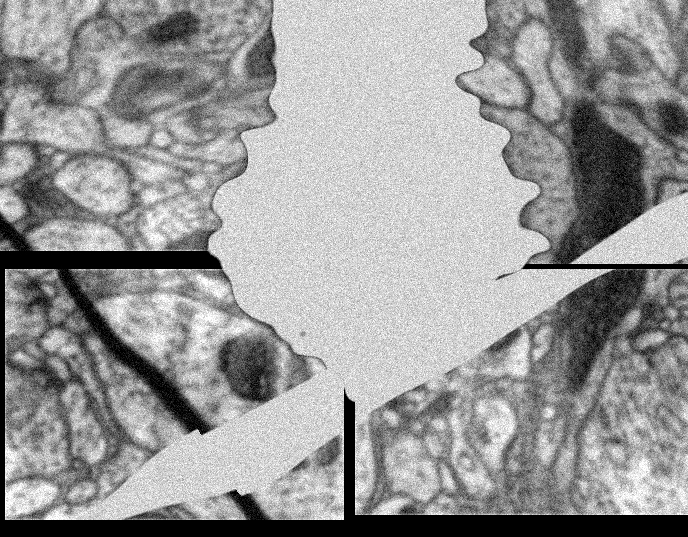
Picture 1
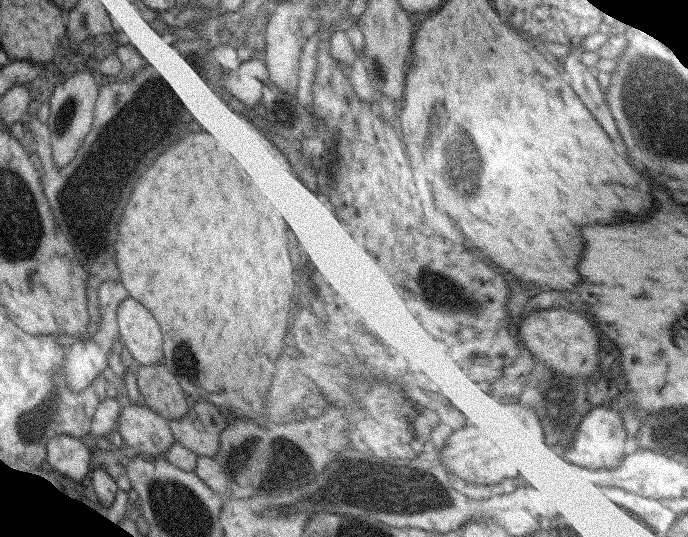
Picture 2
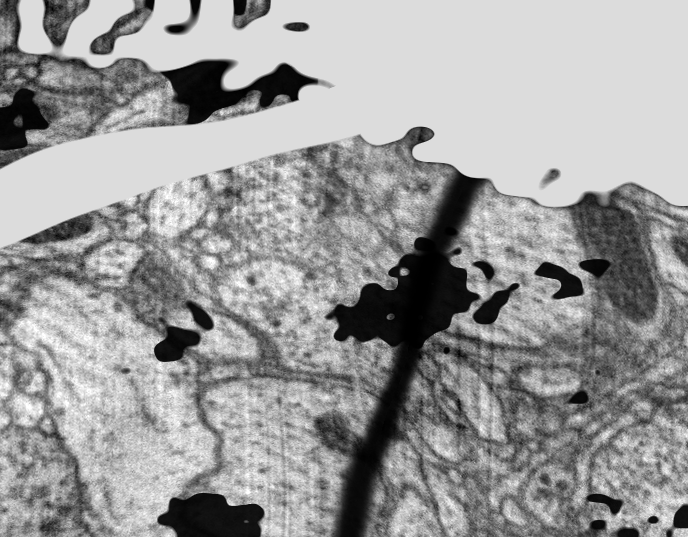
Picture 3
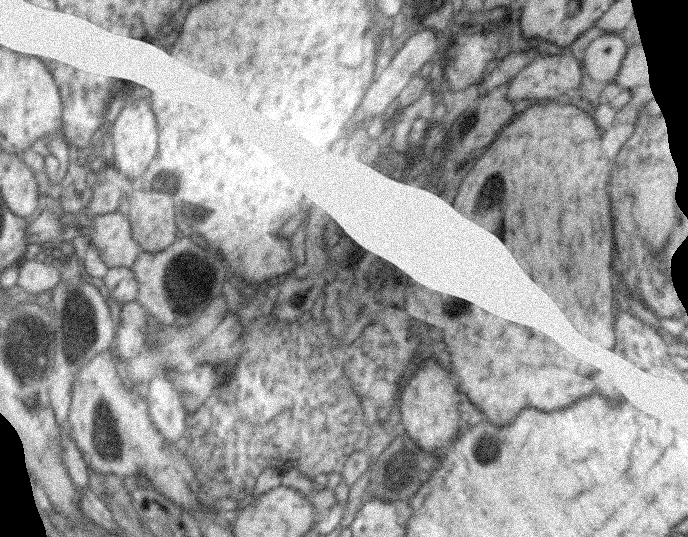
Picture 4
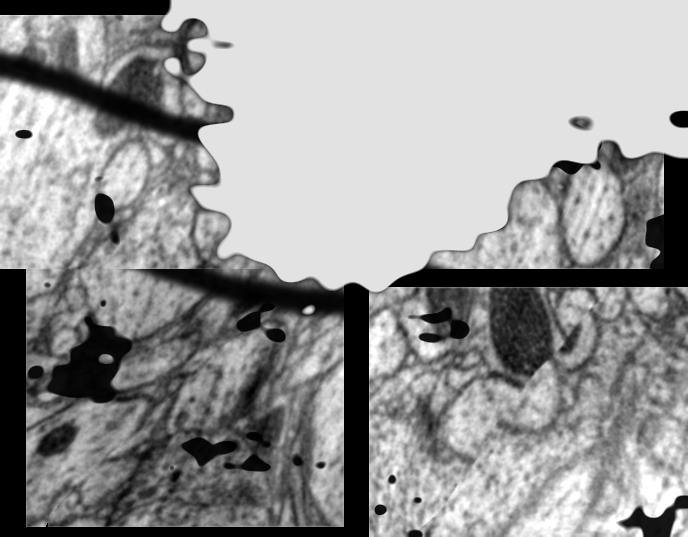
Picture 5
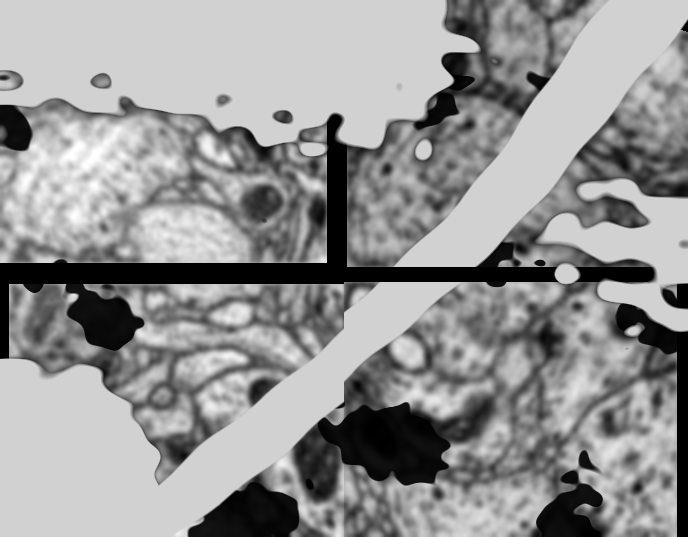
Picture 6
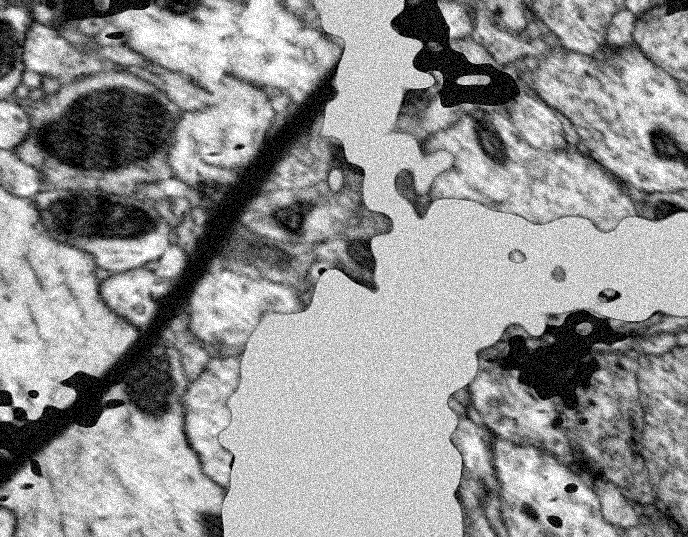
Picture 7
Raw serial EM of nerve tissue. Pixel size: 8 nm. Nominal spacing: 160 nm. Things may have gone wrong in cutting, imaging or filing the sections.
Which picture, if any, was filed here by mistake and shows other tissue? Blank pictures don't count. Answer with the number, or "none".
6

